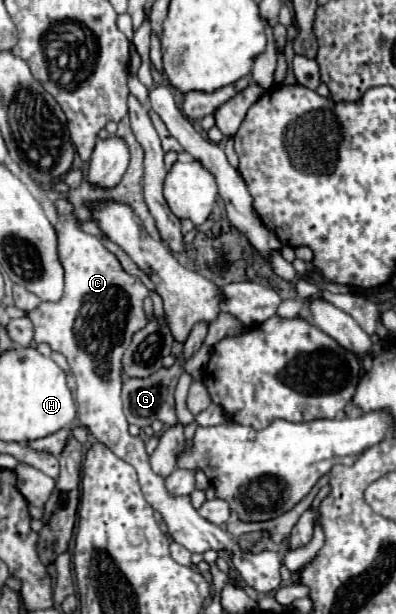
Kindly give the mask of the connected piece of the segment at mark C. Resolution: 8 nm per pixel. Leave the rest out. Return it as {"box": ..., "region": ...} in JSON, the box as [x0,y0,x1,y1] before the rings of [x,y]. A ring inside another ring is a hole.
{"box":[27,200,283,594],"region":[[[59,200],[55,206],[59,214],[57,232],[59,258],[65,268],[65,294],[61,302],[41,302],[41,306],[31,310],[27,316],[35,326],[35,342],[49,344],[51,350],[61,352],[71,366],[77,384],[75,402],[79,422],[87,426],[101,444],[111,448],[115,456],[137,470],[139,484],[149,506],[157,510],[165,520],[175,520],[177,544],[185,546],[193,554],[203,554],[207,550],[227,550],[235,570],[241,574],[241,580],[247,582],[247,586],[261,594],[277,590],[283,582],[283,558],[279,556],[279,552],[243,552],[237,538],[197,514],[197,510],[191,506],[189,496],[173,498],[163,484],[165,480],[153,474],[143,440],[129,434],[129,424],[121,406],[121,356],[129,346],[131,336],[147,324],[143,300],[149,296],[149,290],[137,276],[123,272],[117,256],[111,254],[99,238],[85,234],[75,226],[73,206],[69,202]]]}

